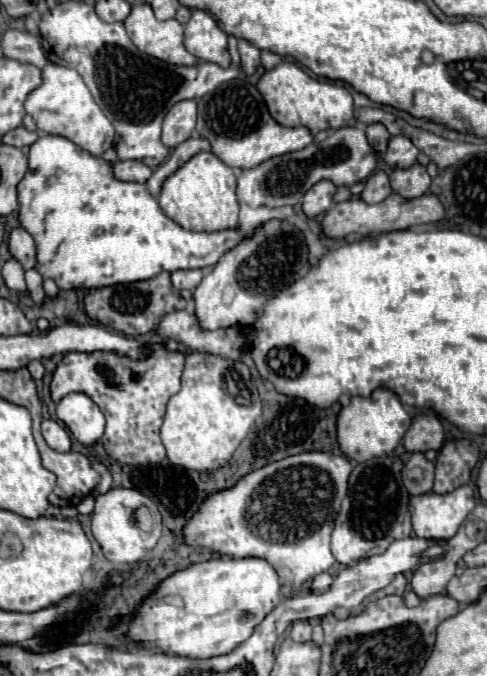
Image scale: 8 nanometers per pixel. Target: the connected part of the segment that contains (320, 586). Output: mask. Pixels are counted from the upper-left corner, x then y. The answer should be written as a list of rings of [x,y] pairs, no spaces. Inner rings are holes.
[[[322,572],[320,576],[316,576],[312,580],[312,592],[314,594],[324,594],[330,588],[330,584],[332,584],[332,576],[326,574],[326,572]]]

